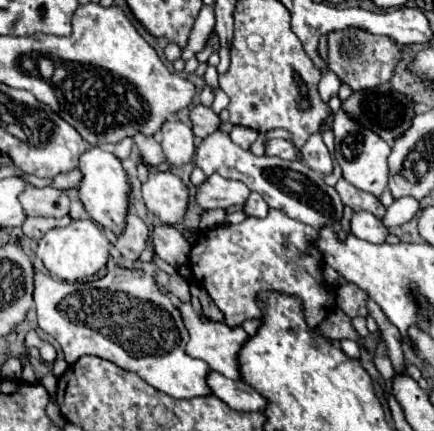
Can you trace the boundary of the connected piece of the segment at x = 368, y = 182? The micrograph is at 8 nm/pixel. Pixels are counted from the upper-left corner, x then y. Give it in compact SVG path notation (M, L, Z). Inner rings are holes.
M342 107L334 115L332 131L334 131L334 141L336 141L336 159L342 167L342 177L354 187L380 197L388 181L388 165L386 165L386 159L390 155L388 143L376 133L372 133L372 129L362 127L358 121L352 121L352 117L348 117L348 113L344 113Z

